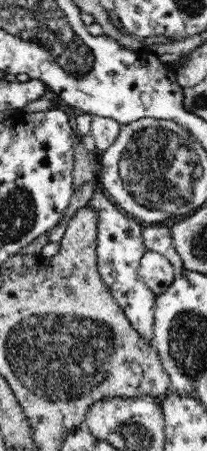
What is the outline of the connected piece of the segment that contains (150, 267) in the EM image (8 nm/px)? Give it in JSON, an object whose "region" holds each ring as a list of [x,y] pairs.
{"region":[[[146,251],[141,259],[138,274],[143,283],[157,297],[169,290],[178,271],[161,253]]]}

